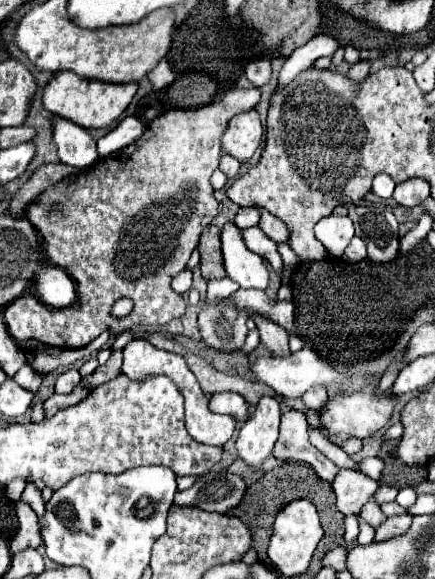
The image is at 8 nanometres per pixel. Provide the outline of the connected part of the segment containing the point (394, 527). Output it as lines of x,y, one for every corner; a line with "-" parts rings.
408,513
400,515
400,517
390,517
376,529
374,541
386,541
386,539
398,537
398,535
402,535
402,531
406,531
410,527
410,523
412,523
412,517

